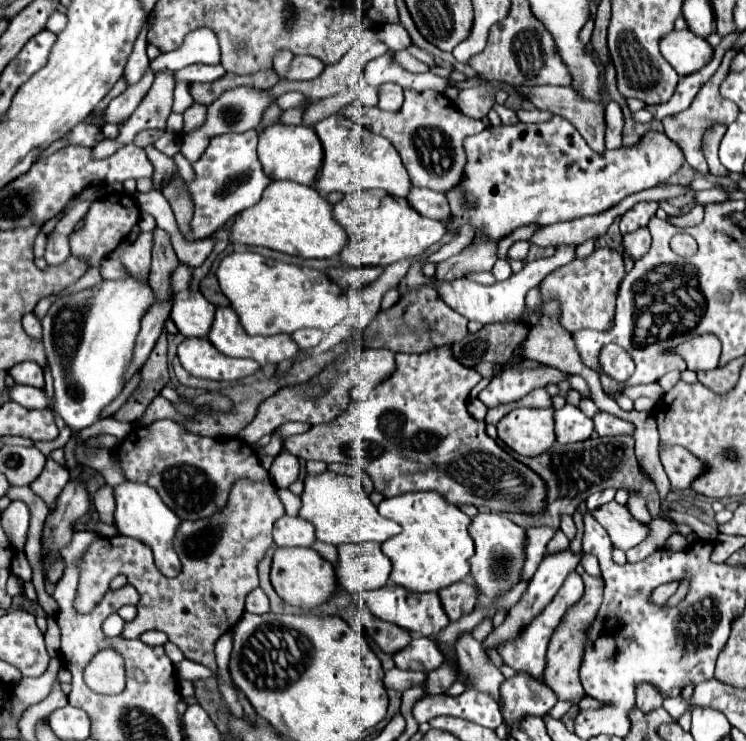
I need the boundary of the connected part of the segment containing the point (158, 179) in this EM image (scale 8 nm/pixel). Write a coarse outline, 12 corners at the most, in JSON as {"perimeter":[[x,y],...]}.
{"perimeter":[[154,144],[144,146],[154,162],[154,188],[178,174],[172,158]]}

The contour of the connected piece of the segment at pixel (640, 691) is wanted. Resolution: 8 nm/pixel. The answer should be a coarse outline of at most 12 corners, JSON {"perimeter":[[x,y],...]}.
{"perimeter":[[644,684],[636,688],[636,706],[642,712],[660,708],[662,694]]}

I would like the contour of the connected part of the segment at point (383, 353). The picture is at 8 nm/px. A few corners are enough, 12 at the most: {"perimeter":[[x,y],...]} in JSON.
{"perimeter":[[366,348],[358,368],[362,380],[352,398],[364,400],[376,384],[394,374],[396,354]]}

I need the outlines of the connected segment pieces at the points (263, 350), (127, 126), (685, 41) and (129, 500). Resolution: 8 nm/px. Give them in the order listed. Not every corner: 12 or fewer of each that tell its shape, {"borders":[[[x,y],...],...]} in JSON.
{"borders":[[[218,308],[208,340],[260,366],[294,358],[288,334],[248,336],[232,308]],[[158,72],[136,112],[114,140],[94,146],[106,158],[144,128],[166,128],[174,102],[172,72]],[[690,30],[666,34],[660,52],[682,78],[700,72],[714,48]],[[146,484],[114,488],[118,534],[148,544],[164,576],[180,572],[180,518]]]}

